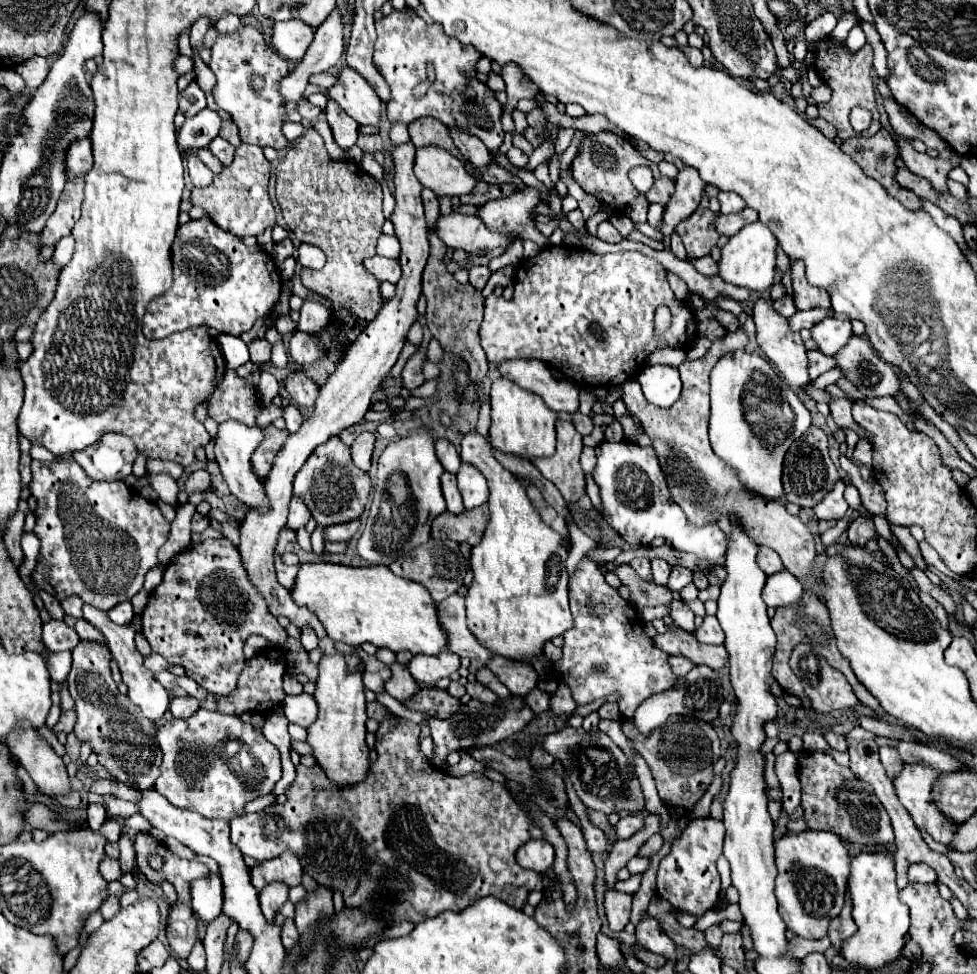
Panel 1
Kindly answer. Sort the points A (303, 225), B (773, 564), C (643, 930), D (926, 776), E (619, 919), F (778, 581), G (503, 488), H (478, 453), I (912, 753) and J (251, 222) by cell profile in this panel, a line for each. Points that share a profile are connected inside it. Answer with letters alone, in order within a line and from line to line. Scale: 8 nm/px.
A
B
C
D
E
F
G H
I
J

